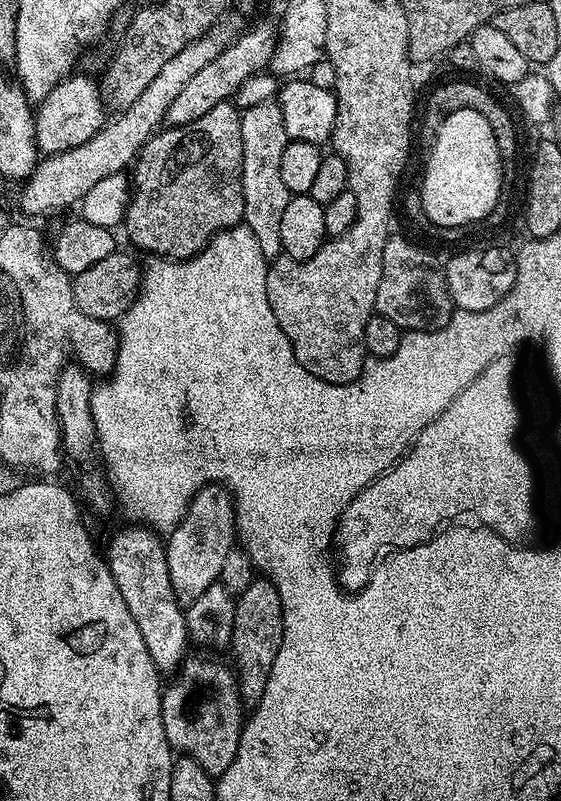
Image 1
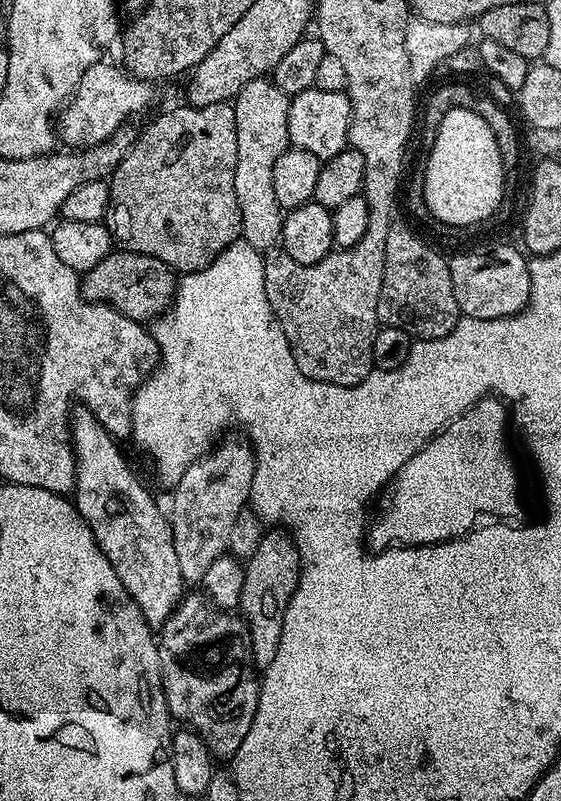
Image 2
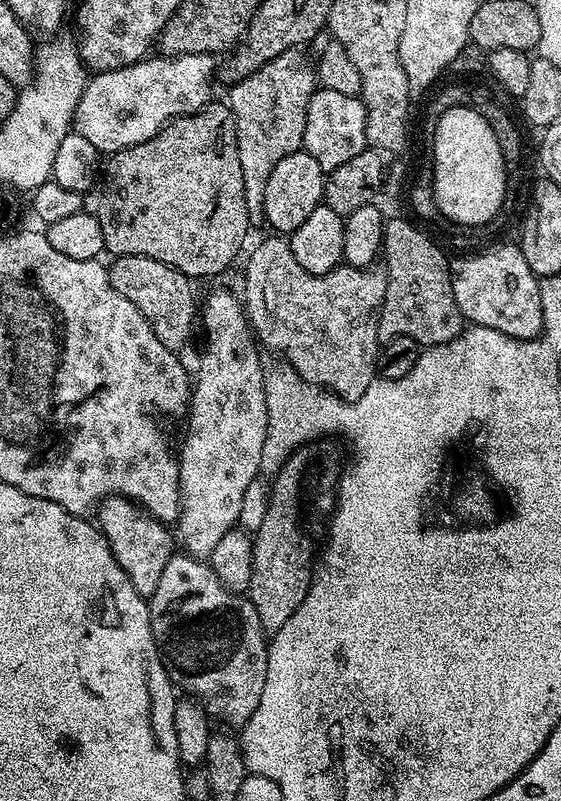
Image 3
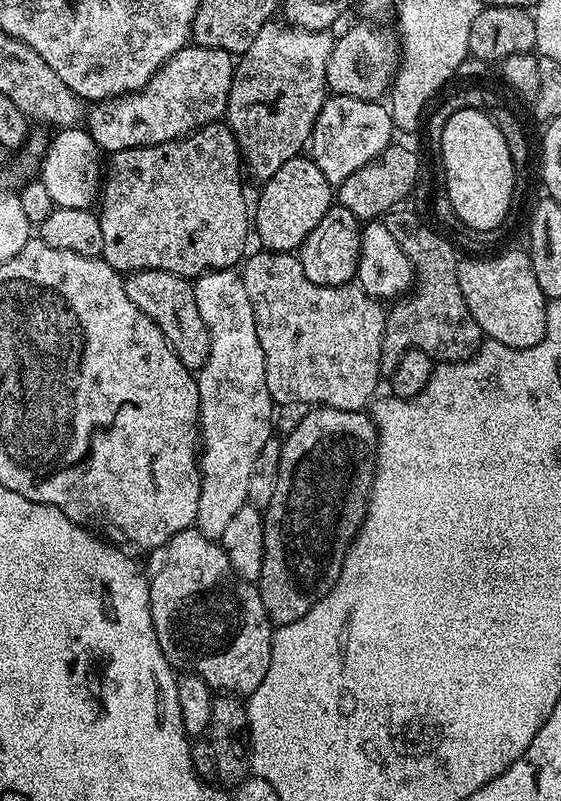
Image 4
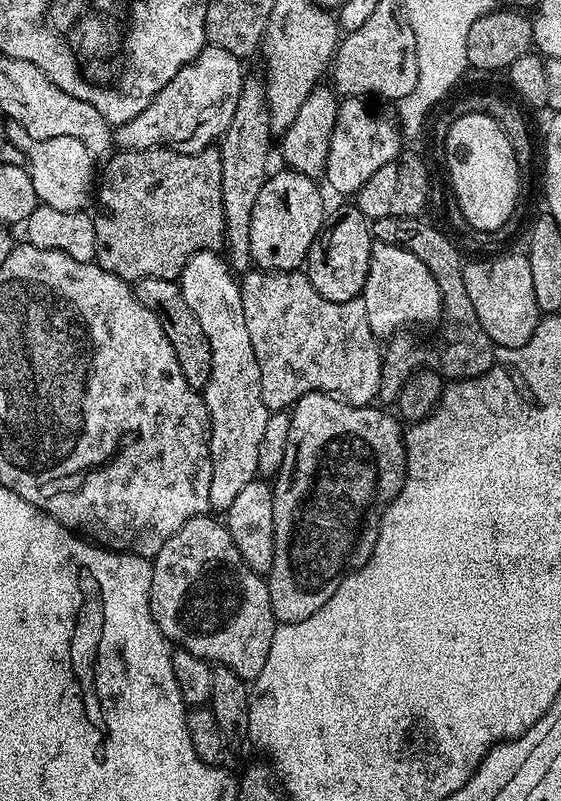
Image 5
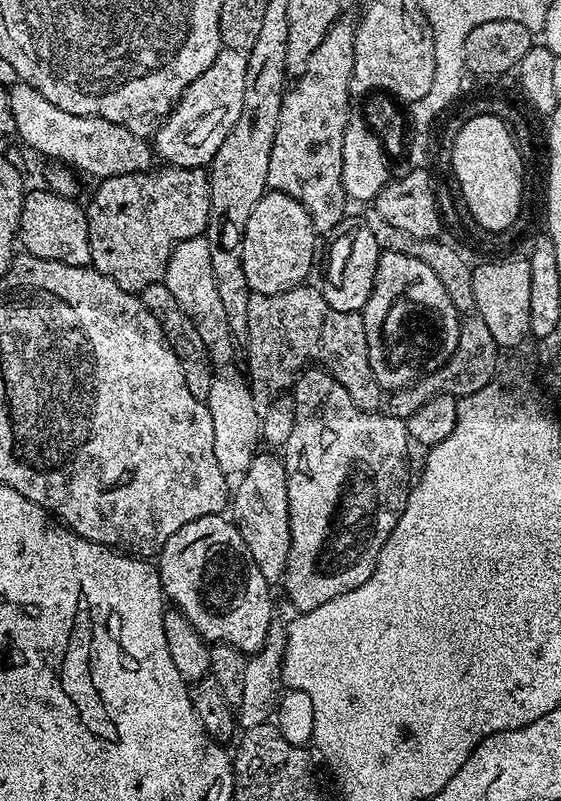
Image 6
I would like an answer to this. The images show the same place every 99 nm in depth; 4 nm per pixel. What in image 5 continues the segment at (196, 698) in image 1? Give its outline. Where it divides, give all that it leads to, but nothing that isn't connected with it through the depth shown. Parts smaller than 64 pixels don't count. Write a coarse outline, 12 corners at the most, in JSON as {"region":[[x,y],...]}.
{"region":[[195,516],[152,560],[177,649],[254,682],[278,621],[227,523]]}

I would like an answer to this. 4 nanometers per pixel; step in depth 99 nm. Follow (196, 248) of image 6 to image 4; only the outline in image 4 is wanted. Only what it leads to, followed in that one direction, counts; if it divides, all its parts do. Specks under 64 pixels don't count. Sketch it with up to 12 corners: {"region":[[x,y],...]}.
{"region":[[195,277],[210,352],[196,376],[195,527],[219,541],[273,439],[250,294]]}

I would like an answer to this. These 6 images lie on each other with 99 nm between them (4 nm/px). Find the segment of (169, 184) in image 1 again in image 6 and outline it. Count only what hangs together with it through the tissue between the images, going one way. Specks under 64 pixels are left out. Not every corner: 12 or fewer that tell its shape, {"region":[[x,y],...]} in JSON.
{"region":[[204,168],[105,176],[91,267],[139,294],[207,233]]}

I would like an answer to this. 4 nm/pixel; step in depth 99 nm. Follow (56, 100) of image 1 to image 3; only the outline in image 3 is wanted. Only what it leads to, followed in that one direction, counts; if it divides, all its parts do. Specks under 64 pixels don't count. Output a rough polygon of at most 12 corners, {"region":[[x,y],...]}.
{"region":[[209,53],[97,72],[72,119],[100,154],[213,99]]}

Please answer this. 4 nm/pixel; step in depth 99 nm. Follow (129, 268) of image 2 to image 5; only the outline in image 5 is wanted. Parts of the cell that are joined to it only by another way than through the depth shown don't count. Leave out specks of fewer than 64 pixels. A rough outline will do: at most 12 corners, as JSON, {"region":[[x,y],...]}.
{"region":[[176,280],[135,281],[186,382],[210,382],[210,342]]}

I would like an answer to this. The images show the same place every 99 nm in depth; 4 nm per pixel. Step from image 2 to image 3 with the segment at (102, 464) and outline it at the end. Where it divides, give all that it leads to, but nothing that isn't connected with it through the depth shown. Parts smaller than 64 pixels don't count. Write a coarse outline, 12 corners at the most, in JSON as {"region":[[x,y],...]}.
{"region":[[123,496],[96,522],[115,561],[150,598],[174,552],[169,529]]}

